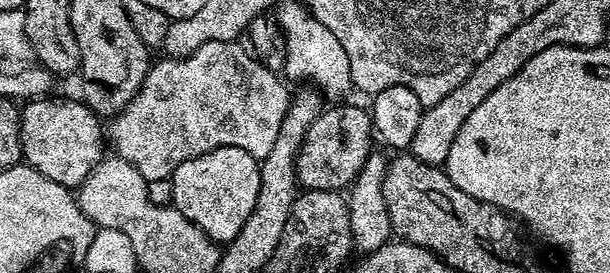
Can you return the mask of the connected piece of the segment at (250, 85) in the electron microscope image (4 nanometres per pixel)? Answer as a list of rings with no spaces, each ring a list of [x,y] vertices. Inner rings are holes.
[[[232,40],[204,42],[190,56],[162,58],[159,64],[151,63],[150,72],[132,102],[109,121],[108,140],[118,151],[117,159],[137,168],[146,180],[169,180],[180,162],[208,154],[208,150],[220,146],[240,146],[240,150],[248,150],[252,158],[261,162],[268,150],[276,146],[276,134],[280,134],[280,122],[284,122],[292,92],[286,89],[287,81],[277,71],[267,68],[240,45]]]

